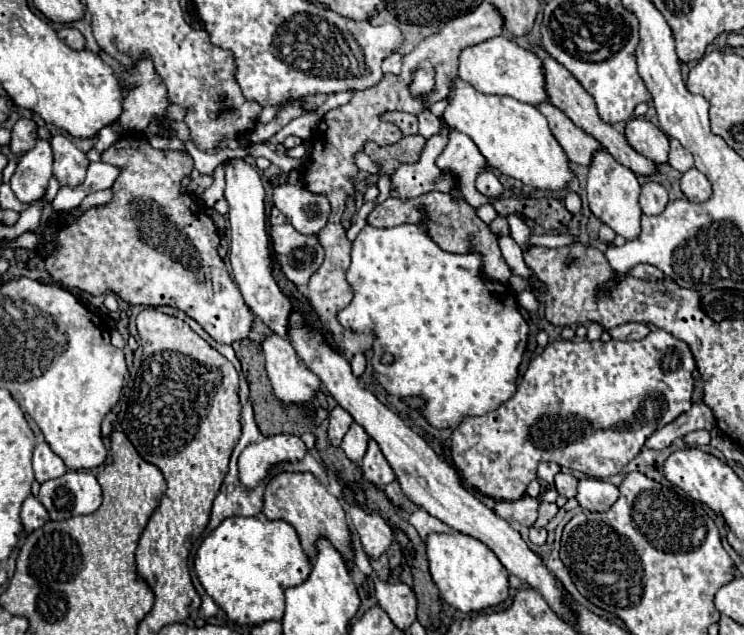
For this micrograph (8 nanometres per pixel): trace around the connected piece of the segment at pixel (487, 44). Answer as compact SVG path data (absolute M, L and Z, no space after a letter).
M492 37L478 45L464 47L458 55L458 61L460 61L458 77L472 83L472 87L476 87L480 93L508 95L530 105L538 105L546 101L540 59L532 51L518 47L514 41L506 37Z

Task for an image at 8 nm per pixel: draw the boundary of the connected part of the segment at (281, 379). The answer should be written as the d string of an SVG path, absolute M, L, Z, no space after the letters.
M276 333L264 337L262 351L266 355L266 373L270 377L272 389L282 403L308 403L320 389L318 377L300 363L294 347L288 339Z

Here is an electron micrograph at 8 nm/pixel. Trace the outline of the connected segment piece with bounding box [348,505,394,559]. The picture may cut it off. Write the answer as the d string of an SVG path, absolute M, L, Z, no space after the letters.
M358 505L350 507L350 519L354 529L360 535L360 541L364 545L364 551L378 559L394 541L394 533L392 527L378 515L378 513L370 513Z

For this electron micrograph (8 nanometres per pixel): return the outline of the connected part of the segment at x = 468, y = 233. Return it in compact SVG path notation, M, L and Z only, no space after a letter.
M438 191L420 195L420 197L414 197L414 199L388 197L384 203L380 203L368 215L368 225L372 225L372 227L396 227L396 225L402 225L402 223L424 223L431 238L445 251L482 255L482 275L490 281L506 283L512 275L508 265L502 259L496 235L488 229L486 223L482 223L476 217L474 207L470 207L466 201L454 201L450 195L438 193Z

